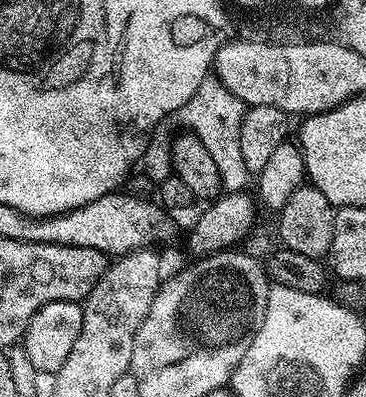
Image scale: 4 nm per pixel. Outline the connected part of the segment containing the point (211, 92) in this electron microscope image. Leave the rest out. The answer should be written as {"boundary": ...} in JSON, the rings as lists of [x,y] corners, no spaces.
{"boundary":[[[207,82],[198,87],[198,93],[186,104],[184,115],[190,119],[189,127],[204,142],[216,170],[220,172],[222,187],[227,193],[241,192],[245,184],[252,180],[252,173],[244,166],[240,155],[240,122],[244,118],[247,105],[232,95],[227,88],[217,82]]]}

